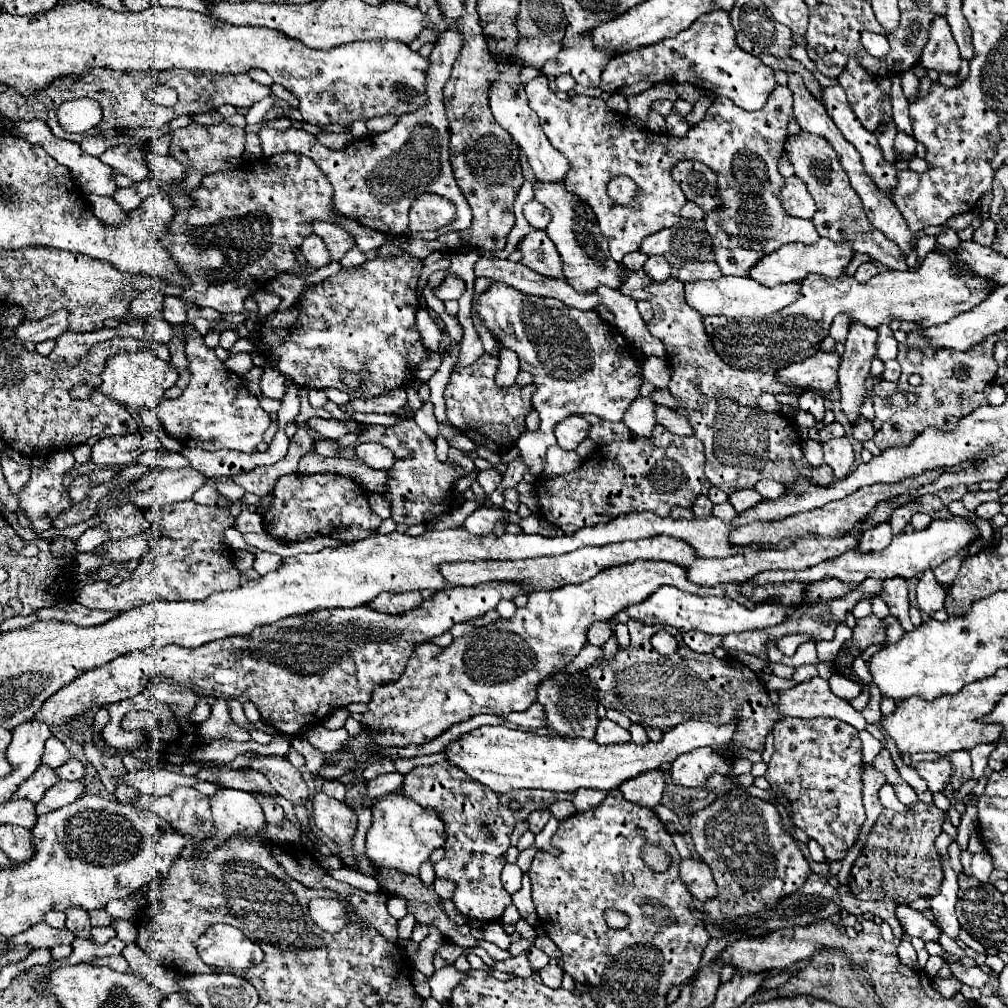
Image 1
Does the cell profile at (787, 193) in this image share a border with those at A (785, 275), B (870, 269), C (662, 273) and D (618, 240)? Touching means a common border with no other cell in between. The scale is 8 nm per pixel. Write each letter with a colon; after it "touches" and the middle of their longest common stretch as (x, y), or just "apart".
A: apart
B: apart
C: apart
D: touches (785, 208)

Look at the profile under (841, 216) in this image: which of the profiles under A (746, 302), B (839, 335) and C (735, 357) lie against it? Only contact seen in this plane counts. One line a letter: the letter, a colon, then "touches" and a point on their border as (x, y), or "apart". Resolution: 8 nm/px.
A: apart
B: apart
C: touches (900, 270)

